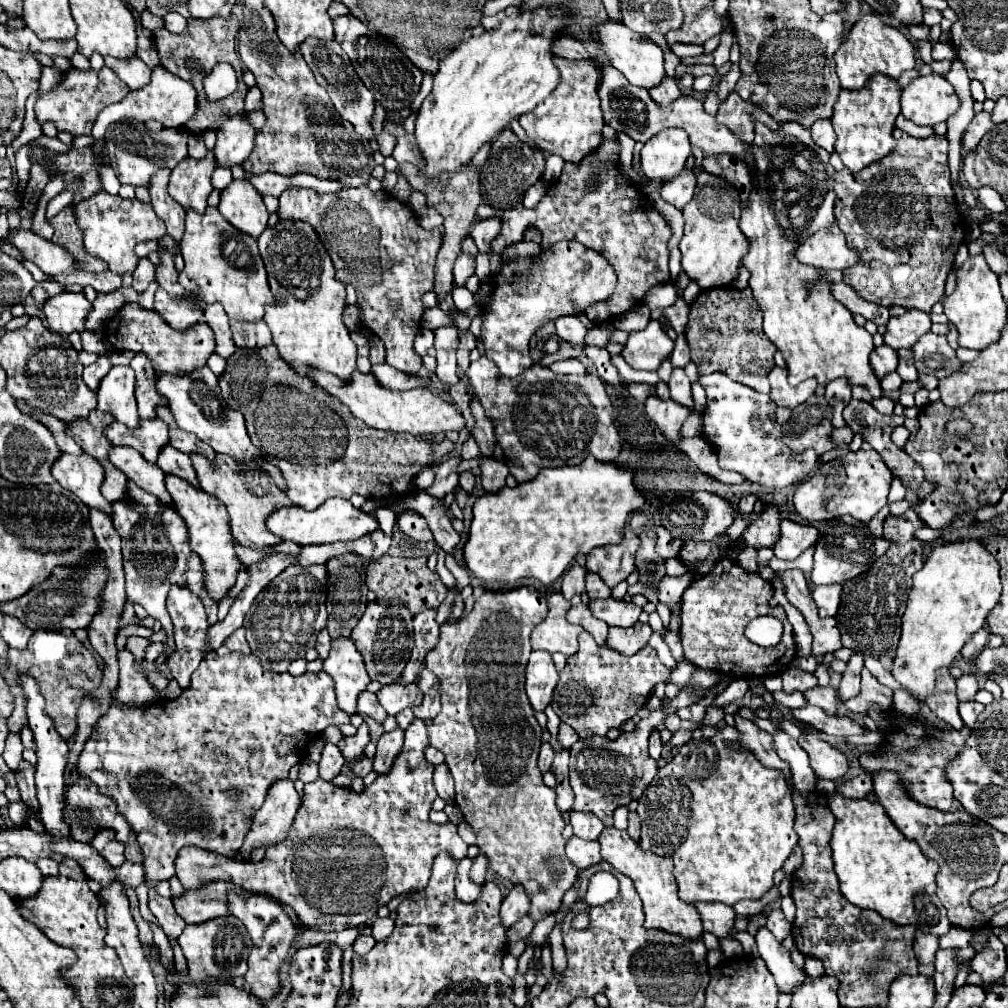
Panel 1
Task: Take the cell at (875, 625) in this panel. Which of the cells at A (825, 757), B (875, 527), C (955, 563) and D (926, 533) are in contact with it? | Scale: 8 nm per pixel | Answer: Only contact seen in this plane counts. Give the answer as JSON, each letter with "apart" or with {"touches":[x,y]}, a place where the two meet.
{"A":"apart","B":{"touches":[882,525]},"C":{"touches":[900,626]},"D":{"touches":[916,538]}}

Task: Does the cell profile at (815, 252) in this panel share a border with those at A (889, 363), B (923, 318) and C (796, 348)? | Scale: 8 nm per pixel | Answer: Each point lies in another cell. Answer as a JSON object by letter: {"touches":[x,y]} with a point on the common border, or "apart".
{"A":"apart","B":"apart","C":{"touches":[803,241]}}

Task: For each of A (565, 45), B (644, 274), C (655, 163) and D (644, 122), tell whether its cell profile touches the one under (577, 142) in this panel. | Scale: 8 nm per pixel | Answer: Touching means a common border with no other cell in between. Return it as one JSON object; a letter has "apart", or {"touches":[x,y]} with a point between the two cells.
{"A":{"touches":[571,60]},"B":{"touches":[597,149]},"C":"apart","D":{"touches":[599,95]}}

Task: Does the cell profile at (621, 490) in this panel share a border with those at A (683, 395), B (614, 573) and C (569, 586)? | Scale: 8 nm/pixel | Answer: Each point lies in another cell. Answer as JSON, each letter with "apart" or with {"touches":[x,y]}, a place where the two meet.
{"A":"apart","B":{"touches":[609,543]},"C":{"touches":[567,569]}}

